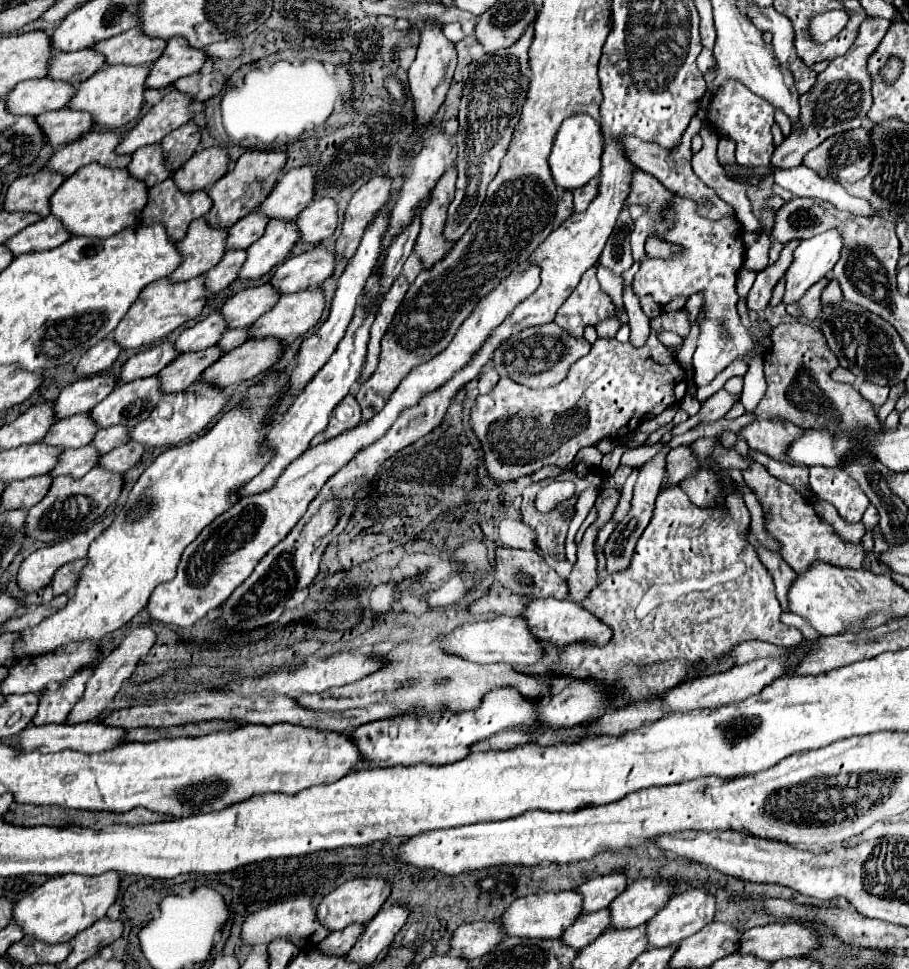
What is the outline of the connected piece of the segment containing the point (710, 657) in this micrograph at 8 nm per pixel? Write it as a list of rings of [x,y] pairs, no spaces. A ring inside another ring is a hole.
[[[678,485],[664,489],[656,499],[650,525],[636,543],[636,553],[628,571],[602,579],[582,603],[590,613],[614,629],[614,643],[606,645],[606,649],[596,649],[592,645],[568,645],[560,655],[560,663],[550,665],[552,673],[580,679],[598,677],[608,683],[622,681],[626,689],[630,689],[630,701],[626,701],[630,705],[682,683],[680,675],[688,663],[694,663],[702,675],[720,673],[726,665],[720,667],[716,659],[722,653],[728,653],[738,641],[762,639],[776,645],[798,645],[802,641],[802,633],[780,621],[780,605],[774,593],[772,577],[762,565],[756,547],[748,541],[750,523],[750,512],[736,495],[728,497],[722,507],[700,509],[688,501],[686,493],[682,493]],[[646,665],[658,667],[644,669],[644,673],[642,669],[636,669]],[[660,665],[670,675],[676,673],[676,677],[660,677]]]

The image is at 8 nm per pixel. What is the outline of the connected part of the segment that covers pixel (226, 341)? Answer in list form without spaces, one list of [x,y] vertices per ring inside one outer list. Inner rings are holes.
[[[232,329],[220,337],[218,347],[222,349],[222,353],[228,353],[228,351],[240,347],[246,339],[248,339],[248,329]]]

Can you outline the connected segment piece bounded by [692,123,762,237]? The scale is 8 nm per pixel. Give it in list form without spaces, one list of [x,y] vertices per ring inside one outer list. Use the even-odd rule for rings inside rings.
[[[704,123],[700,129],[700,135],[703,139],[703,146],[694,157],[692,157],[692,169],[694,173],[708,185],[712,187],[724,201],[730,201],[730,205],[734,205],[736,217],[738,221],[750,229],[756,237],[762,235],[760,223],[752,213],[750,201],[746,197],[746,189],[734,181],[728,171],[718,163],[716,159],[716,145],[718,145],[718,135],[712,129],[711,125]]]

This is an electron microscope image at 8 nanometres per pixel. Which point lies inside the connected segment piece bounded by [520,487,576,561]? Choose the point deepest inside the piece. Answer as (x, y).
(550, 528)

